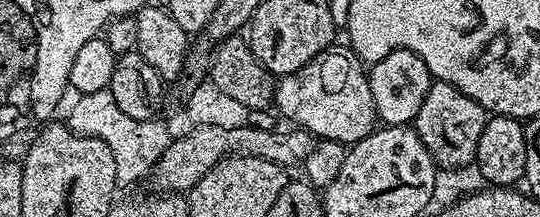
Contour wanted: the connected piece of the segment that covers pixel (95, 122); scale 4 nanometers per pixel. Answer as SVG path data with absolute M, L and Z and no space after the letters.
M109 89L88 92L77 96L70 109L66 124L76 134L94 137L108 144L116 159L117 181L124 188L138 179L144 178L154 168L162 153L168 149L173 141L173 134L162 119L152 121L134 121L121 111Z

